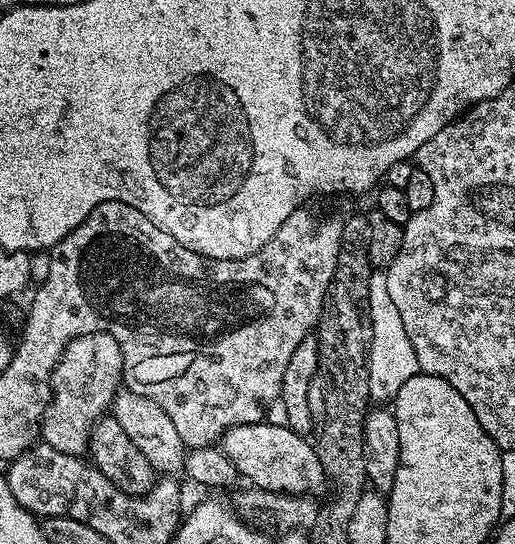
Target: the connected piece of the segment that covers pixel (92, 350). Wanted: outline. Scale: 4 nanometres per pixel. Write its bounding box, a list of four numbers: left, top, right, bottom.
[40,334,122,455]

